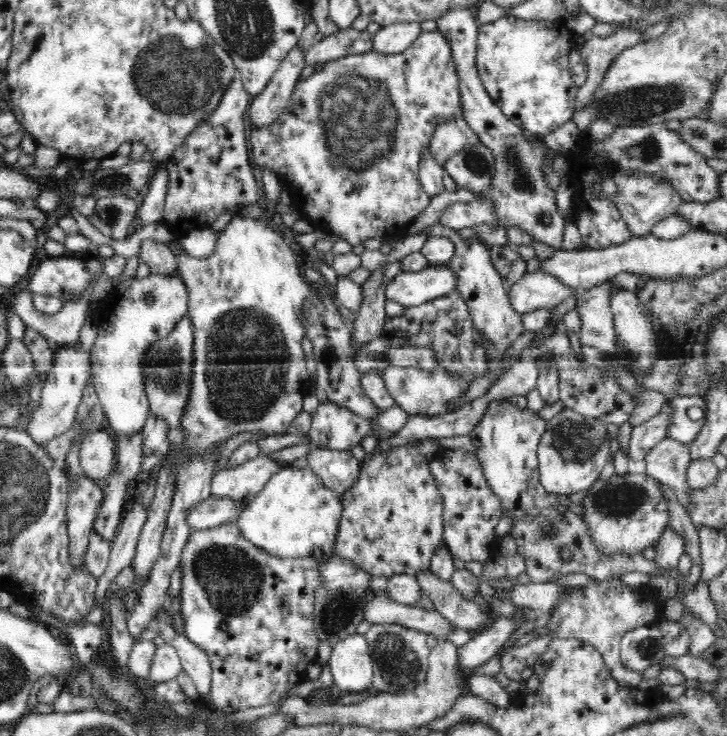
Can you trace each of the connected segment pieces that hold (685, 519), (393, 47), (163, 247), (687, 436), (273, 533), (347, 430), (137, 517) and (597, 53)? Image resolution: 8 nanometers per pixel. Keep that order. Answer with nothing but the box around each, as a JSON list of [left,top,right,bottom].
[[660,484,702,567],[374,22,422,54],[139,240,180,276],[665,396,706,445],[236,465,342,562],[308,400,380,451],[95,497,148,606],[573,28,646,112]]

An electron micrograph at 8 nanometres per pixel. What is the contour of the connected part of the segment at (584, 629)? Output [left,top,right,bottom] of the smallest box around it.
[501,578,656,687]

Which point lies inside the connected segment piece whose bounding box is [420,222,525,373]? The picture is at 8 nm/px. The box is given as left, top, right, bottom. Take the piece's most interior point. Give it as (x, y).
(479, 283)

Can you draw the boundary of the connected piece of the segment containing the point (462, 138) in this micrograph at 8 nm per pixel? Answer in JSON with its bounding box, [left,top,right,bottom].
[429,117,480,166]

